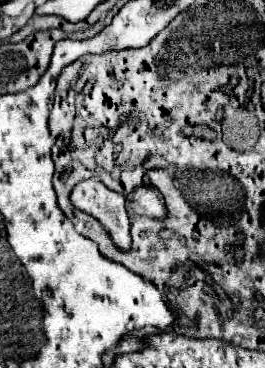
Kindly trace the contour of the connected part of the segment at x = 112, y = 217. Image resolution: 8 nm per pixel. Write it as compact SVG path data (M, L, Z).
M98 178L82 180L70 192L70 202L96 218L110 234L112 242L120 250L130 250L130 218L126 210L126 197L114 190L108 190Z

